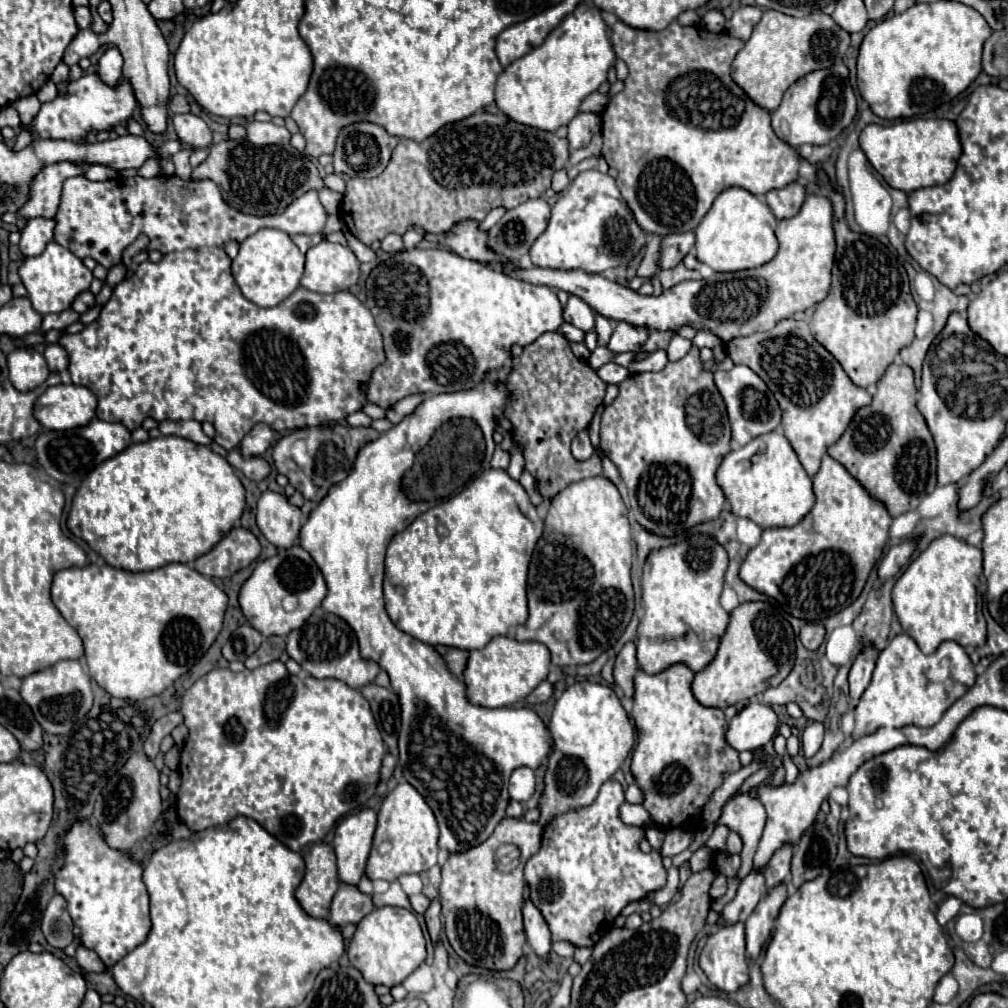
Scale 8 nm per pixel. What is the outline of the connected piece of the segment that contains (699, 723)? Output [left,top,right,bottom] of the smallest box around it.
[631,663,741,829]

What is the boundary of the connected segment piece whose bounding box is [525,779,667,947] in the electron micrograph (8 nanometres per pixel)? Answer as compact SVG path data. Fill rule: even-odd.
M609 779L601 789L593 805L579 809L575 813L565 813L545 827L541 849L525 865L525 879L529 883L529 897L543 913L553 941L569 941L575 947L593 947L613 925L613 919L623 911L623 907L649 891L657 891L667 881L667 871L661 863L661 855L651 851L643 853L639 849L639 837L643 837L641 827L627 827L619 819L619 805L625 801L623 787Z

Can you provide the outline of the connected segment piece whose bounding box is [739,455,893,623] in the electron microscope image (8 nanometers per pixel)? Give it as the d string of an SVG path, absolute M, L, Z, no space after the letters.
M829 455L823 457L821 469L813 477L813 493L815 505L799 525L763 531L757 547L741 563L739 577L755 591L775 599L789 615L821 623L859 597L871 569L883 555L893 519L885 505L871 499Z

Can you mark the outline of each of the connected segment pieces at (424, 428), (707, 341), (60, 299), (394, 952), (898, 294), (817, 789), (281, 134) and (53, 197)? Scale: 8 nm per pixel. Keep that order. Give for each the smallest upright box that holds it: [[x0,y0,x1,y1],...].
[[299,375,551,853],[691,331,721,347],[19,241,93,315],[347,907,427,987],[809,169,917,387],[753,729,907,867],[245,121,291,145],[19,161,87,219]]

